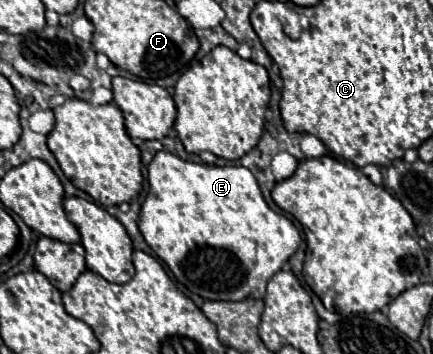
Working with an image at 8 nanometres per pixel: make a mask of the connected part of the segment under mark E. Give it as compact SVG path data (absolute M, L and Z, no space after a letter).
M160 150L148 164L148 184L150 188L140 208L138 228L146 244L168 264L174 278L206 300L264 298L268 280L298 248L300 232L286 216L268 208L254 174L244 166L196 164L168 150Z

